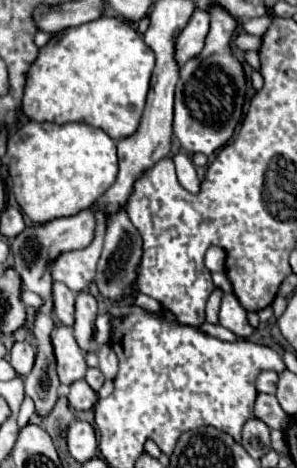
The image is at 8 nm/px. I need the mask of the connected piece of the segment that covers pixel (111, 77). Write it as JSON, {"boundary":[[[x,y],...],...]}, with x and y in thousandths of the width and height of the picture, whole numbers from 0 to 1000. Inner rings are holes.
{"boundary":[[[343,34],[330,43],[182,73],[175,85],[148,103],[135,103],[128,124],[101,137],[101,150],[88,158],[74,235],[101,256],[121,261],[283,261],[316,274],[343,274],[377,299],[404,299],[451,286],[451,278],[465,274],[512,145],[519,111],[485,94],[478,77],[418,43]]]}

